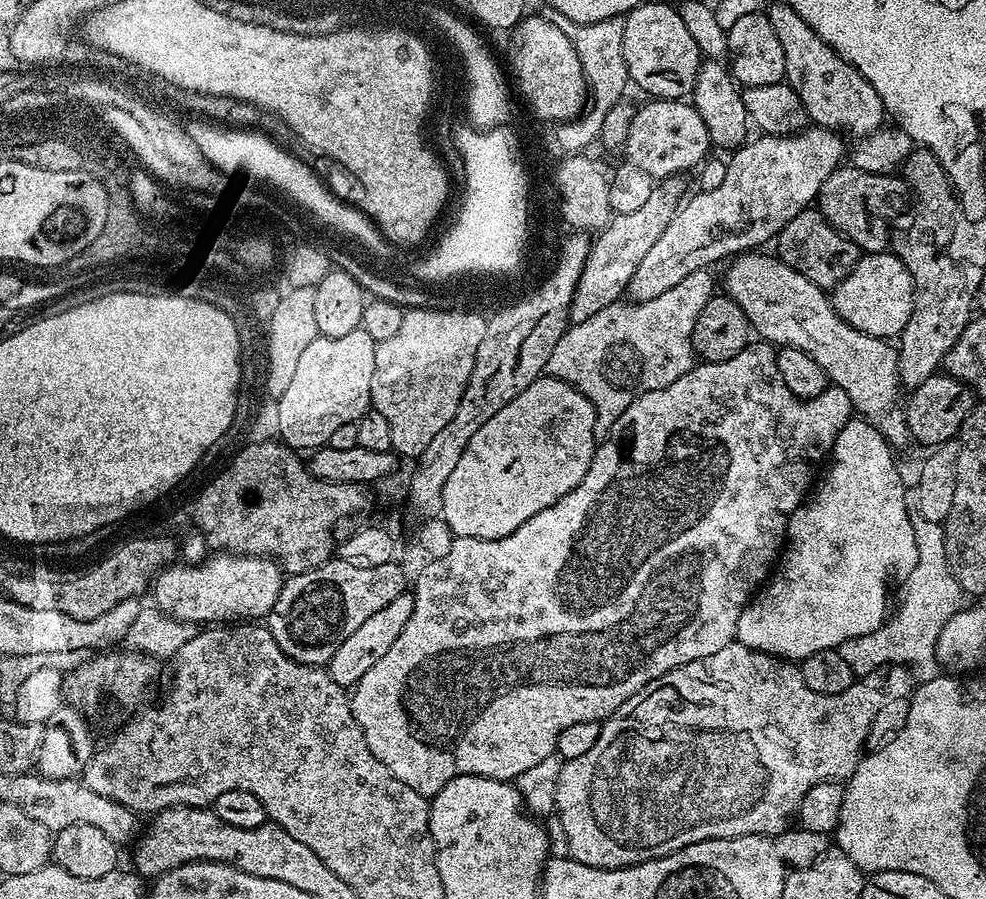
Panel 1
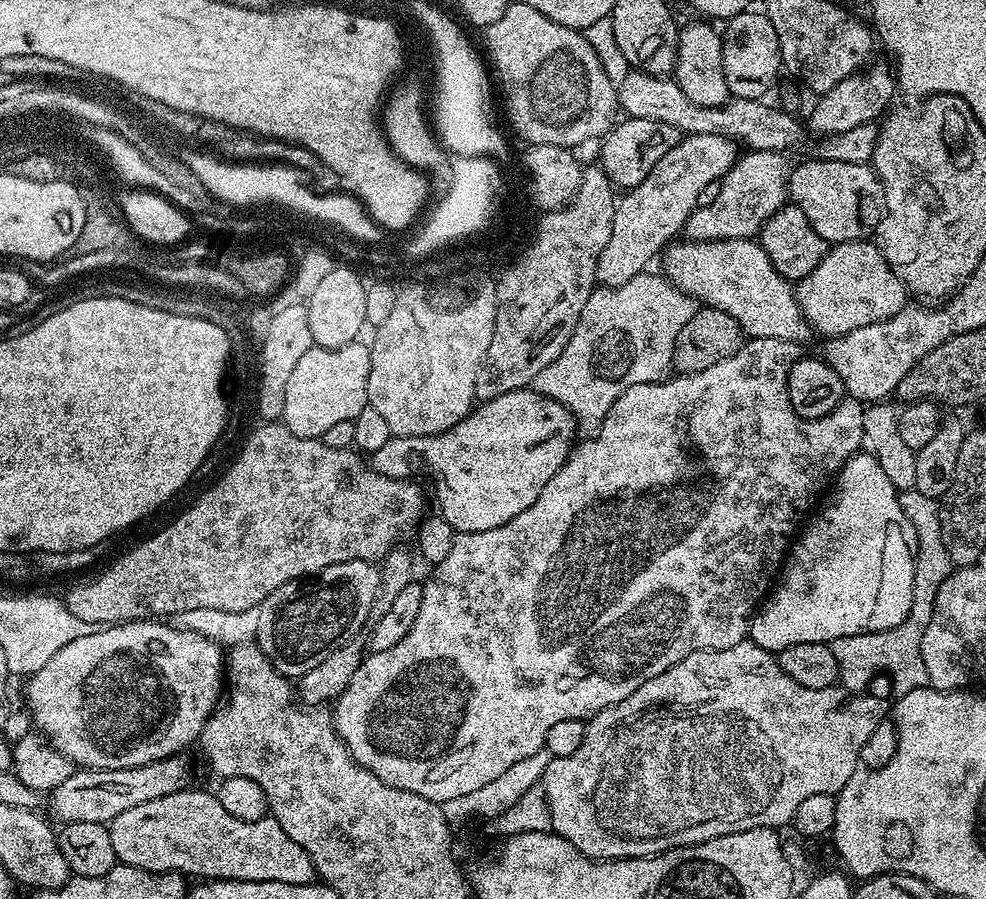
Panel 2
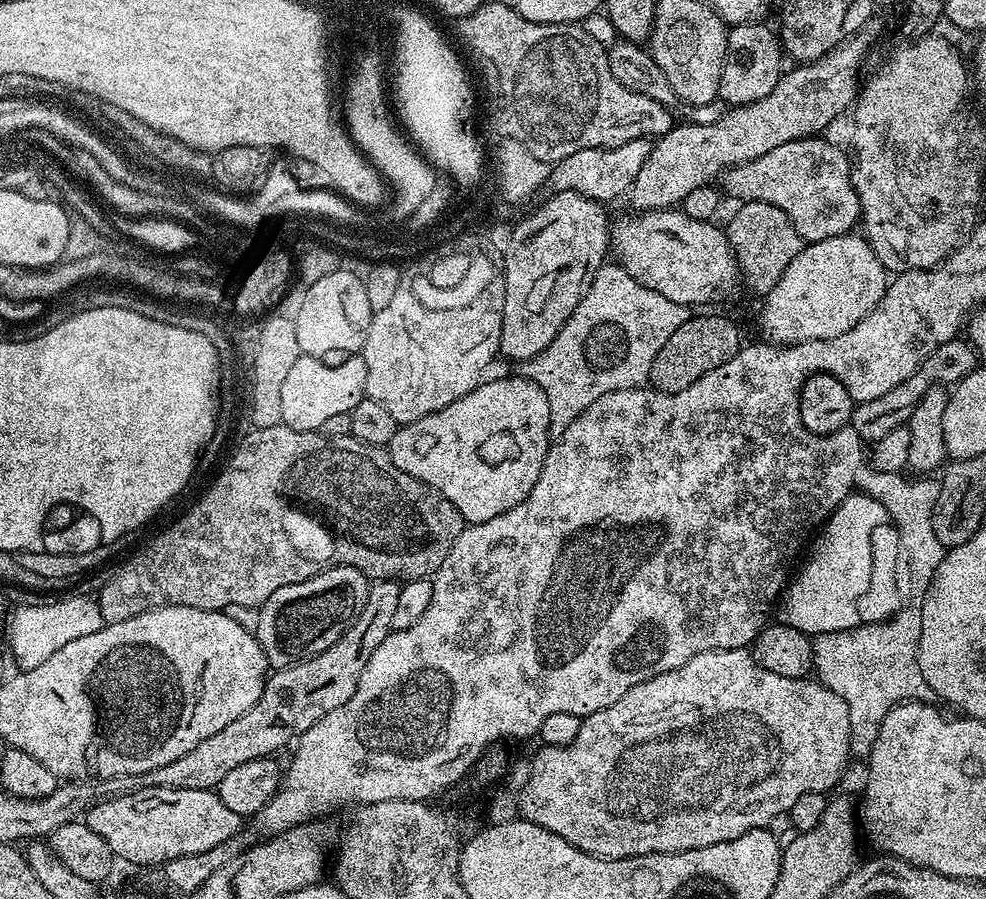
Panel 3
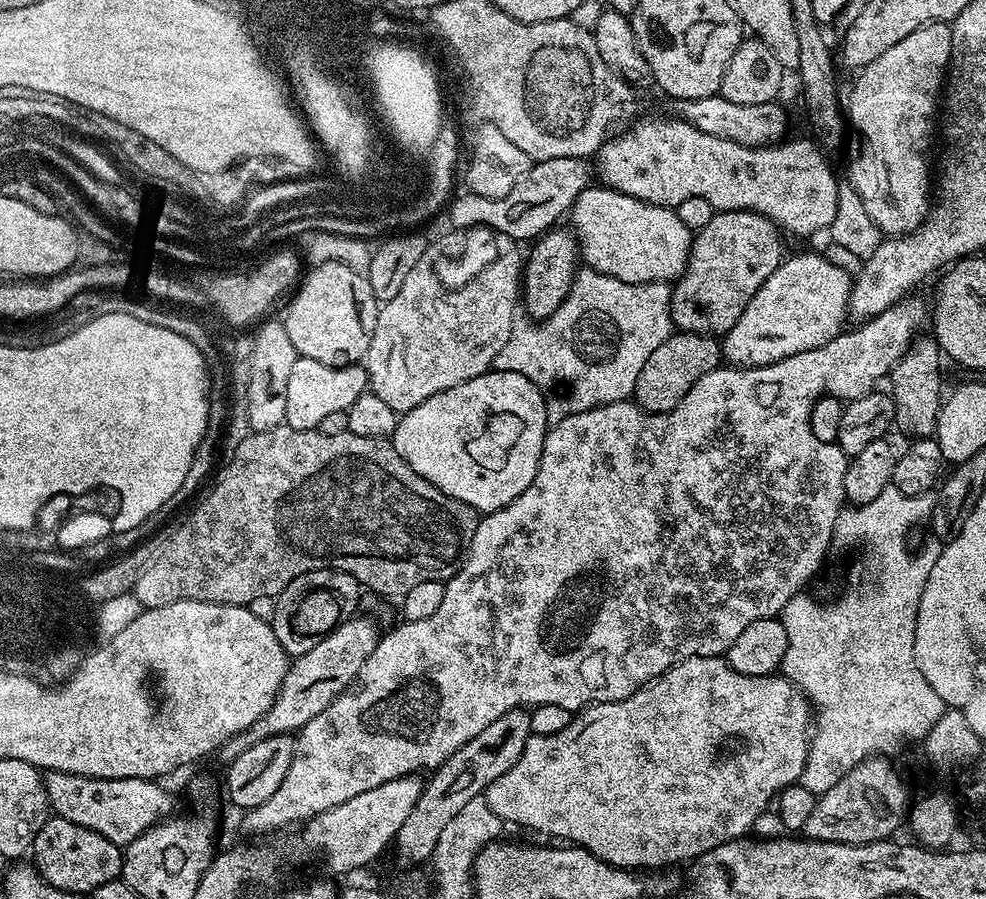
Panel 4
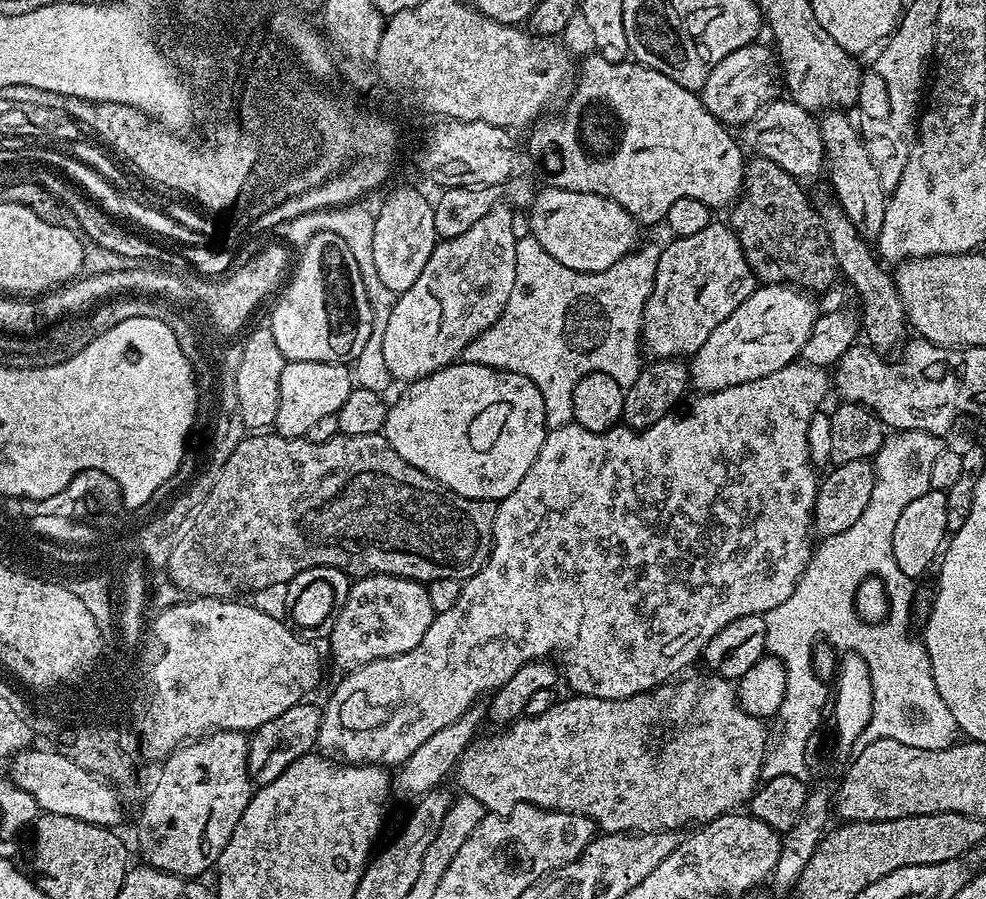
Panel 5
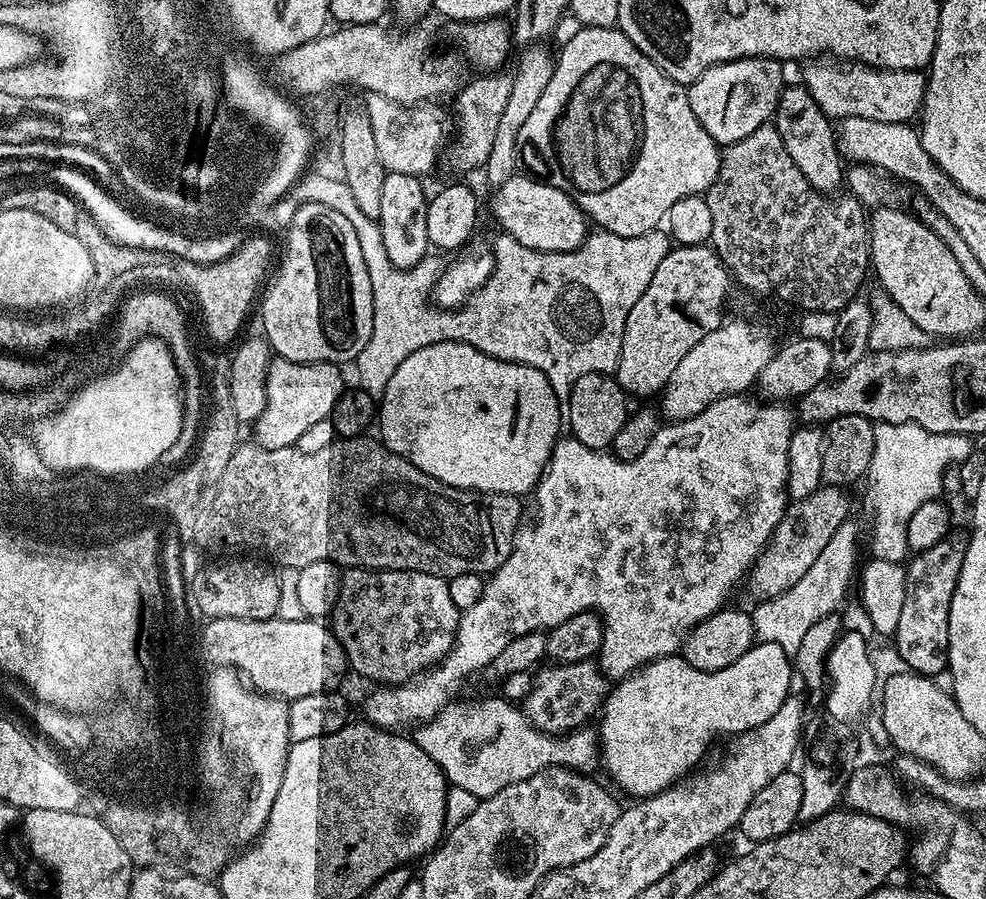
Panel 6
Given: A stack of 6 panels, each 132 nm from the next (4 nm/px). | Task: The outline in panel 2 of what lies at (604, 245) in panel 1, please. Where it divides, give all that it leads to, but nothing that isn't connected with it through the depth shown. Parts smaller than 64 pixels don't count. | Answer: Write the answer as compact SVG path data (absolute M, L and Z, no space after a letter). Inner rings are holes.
M718 134L684 136L670 154L662 154L662 162L658 162L638 186L627 189L619 197L610 242L606 242L598 258L597 281L605 288L617 288L645 271L651 265L648 263L681 235L685 222L698 207L698 194L702 194L710 182L723 180L737 159L736 141Z

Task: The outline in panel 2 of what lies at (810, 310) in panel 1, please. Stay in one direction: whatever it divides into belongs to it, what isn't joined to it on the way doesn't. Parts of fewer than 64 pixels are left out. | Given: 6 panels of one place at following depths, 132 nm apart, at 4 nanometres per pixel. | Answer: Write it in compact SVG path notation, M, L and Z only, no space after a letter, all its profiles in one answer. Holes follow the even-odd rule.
M677 239L668 245L662 253L664 260L663 275L678 290L690 294L703 307L722 310L722 314L730 314L744 331L745 337L782 338L803 342L814 336L813 329L800 314L796 301L796 290L793 281L788 280L770 262L766 250L755 239L747 240L689 240Z

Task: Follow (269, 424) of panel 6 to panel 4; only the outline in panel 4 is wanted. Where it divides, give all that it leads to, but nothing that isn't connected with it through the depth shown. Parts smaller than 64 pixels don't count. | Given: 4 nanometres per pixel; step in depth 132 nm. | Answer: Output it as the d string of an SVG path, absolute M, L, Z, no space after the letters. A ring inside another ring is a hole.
M301 356L294 362L286 386L284 423L299 432L316 430L322 418L327 417L329 413L348 411L348 407L366 391L369 391L368 370L363 363L347 364L341 368L335 368Z

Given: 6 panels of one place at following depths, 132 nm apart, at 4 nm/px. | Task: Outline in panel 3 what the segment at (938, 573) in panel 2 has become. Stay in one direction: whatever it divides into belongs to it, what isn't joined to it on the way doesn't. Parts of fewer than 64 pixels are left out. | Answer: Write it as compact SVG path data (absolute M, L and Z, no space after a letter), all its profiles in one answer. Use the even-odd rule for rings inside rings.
M868 466L857 477L856 488L867 492L875 500L882 502L882 506L886 506L900 535L900 551L903 559L906 564L908 560L908 568L912 571L912 592L916 598L920 598L923 597L928 583L934 578L946 549L942 542L938 542L938 534L934 534L934 522L932 521L941 481L936 478L912 479L916 480L907 480L900 472L883 472L875 466ZM905 603L900 611L877 624L863 624L841 632L824 632L812 642L814 676L825 684L850 710L852 756L866 758L871 754L874 738L882 726L882 718L896 704L917 700L931 704L937 699L926 686L922 670L918 670L918 638L922 634L922 610L919 603Z

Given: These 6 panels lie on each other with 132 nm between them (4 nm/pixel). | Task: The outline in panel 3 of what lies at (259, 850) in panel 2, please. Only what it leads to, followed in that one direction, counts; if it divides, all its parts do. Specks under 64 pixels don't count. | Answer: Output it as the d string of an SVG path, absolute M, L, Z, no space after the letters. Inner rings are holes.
M143 788L93 804L82 820L102 838L102 842L106 842L106 846L110 846L117 861L155 866L162 866L186 854L202 854L202 850L225 844L237 835L236 831L242 824L242 817L229 810L220 795L210 788Z

